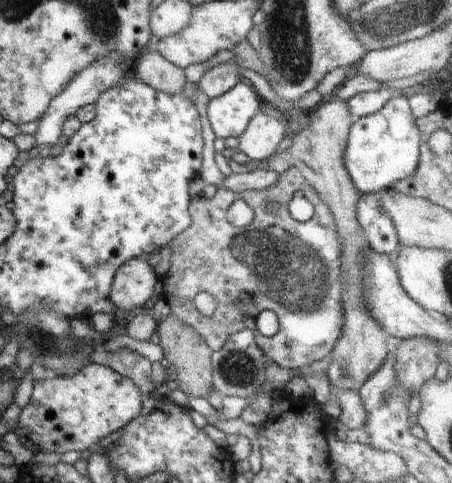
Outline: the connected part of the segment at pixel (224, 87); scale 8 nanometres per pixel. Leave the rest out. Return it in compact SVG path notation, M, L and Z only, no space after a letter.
M233 61L219 63L204 74L198 88L211 101L228 92L240 80L240 77L241 75L238 74L237 66Z

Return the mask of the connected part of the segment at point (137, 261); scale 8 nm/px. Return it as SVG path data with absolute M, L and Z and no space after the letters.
M148 256L128 259L114 275L109 299L124 319L143 310L154 294L154 284L159 278L147 259Z

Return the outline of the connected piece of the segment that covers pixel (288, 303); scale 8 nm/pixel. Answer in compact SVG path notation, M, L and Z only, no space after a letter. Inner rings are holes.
M294 167L283 172L277 182L267 189L242 191L238 195L226 188L218 188L212 199L201 196L189 206L190 226L173 238L172 266L164 275L163 297L171 308L172 316L192 327L211 352L222 348L222 345L237 332L250 329L259 336L255 318L243 315L236 308L236 298L247 292L253 294L258 312L272 310L278 317L279 330L276 335L261 340L261 350L269 362L276 362L282 368L300 369L310 366L316 360L327 359L336 341L341 337L344 324L344 311L341 298L343 283L341 282L342 247L333 214L328 210L317 192L307 183L300 170ZM295 192L302 193L314 207L314 216L305 223L299 223L288 214L288 202ZM236 199L242 199L256 216L248 226L233 227L227 220L227 210ZM270 200L280 202L279 211L272 211ZM199 292L210 293L217 301L218 308L212 317L202 315L194 305L194 296Z

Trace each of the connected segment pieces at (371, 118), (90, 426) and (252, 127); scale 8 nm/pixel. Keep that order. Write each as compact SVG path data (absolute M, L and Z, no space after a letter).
M408 93L392 97L378 112L366 115L352 122L344 153L345 167L354 186L360 194L377 193L382 189L394 187L402 178L411 177L419 165L419 130L415 116L408 108Z
M96 363L82 365L69 375L34 380L31 402L21 408L15 431L28 449L50 454L90 449L102 438L117 435L142 408L143 392L128 378Z
M258 112L250 119L246 130L239 136L239 150L254 162L267 160L277 153L278 144L286 138L286 128L286 119L277 119Z

